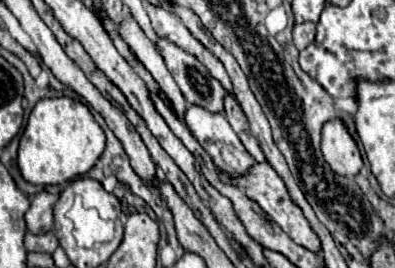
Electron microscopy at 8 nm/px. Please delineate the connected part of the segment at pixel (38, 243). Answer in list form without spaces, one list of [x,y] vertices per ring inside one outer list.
[[[27,230],[23,244],[29,252],[53,252],[57,248],[57,238],[51,230],[45,234],[33,234]]]

